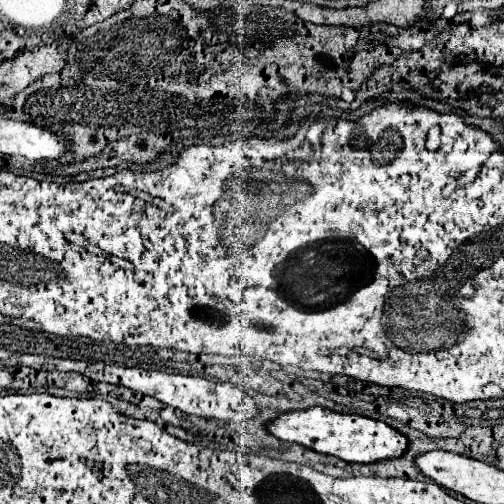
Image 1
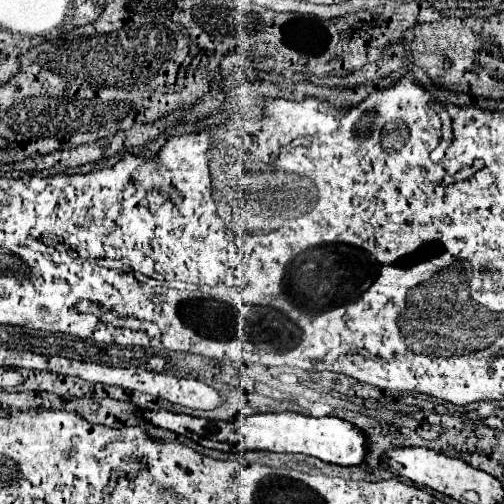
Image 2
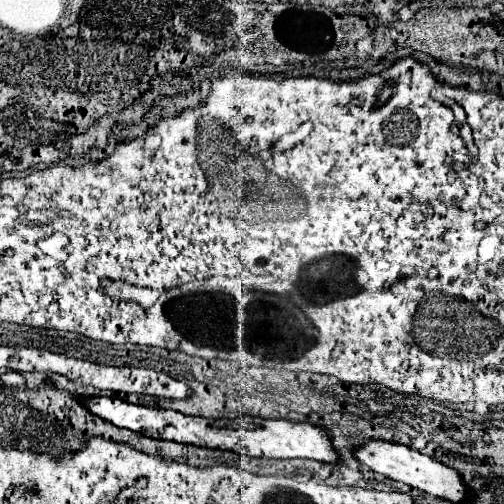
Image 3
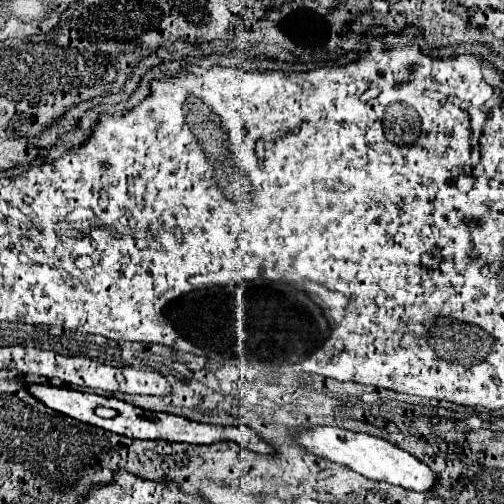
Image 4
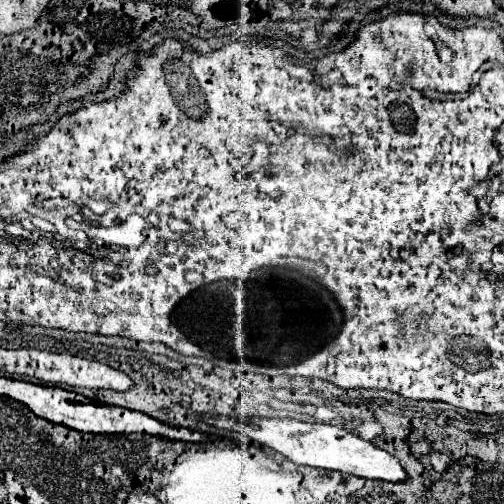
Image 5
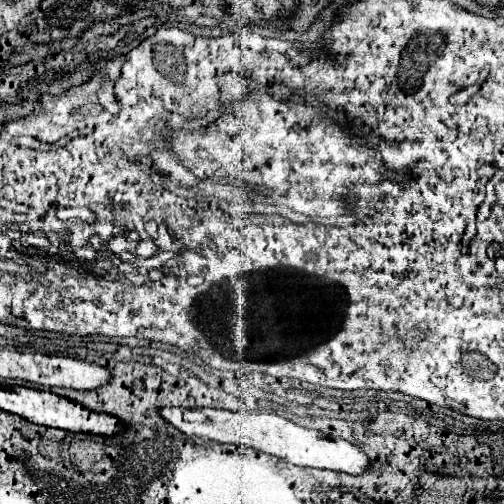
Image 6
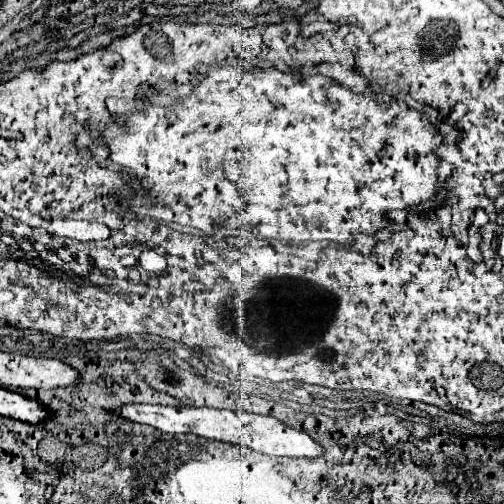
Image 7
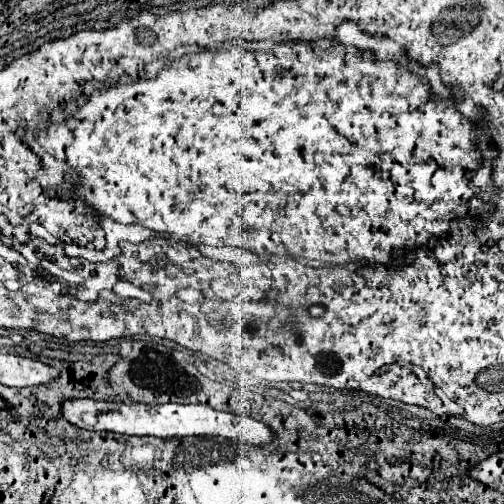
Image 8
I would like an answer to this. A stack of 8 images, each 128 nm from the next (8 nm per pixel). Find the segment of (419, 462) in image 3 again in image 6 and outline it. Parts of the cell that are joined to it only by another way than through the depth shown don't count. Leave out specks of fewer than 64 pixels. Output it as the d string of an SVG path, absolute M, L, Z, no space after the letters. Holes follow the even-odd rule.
M162 408L160 416L164 420L168 420L170 424L174 424L184 434L216 440L222 444L226 444L226 442L228 444L246 444L256 450L274 454L296 466L334 470L334 472L344 472L344 474L354 474L354 476L370 470L370 458L366 456L364 450L360 450L360 446L356 446L344 438L328 438L326 434L322 434L318 430L302 428L274 412L252 414L252 412L230 412L230 410L204 408L204 414L208 416L206 422L190 422L184 418L184 412L186 412L184 408Z

